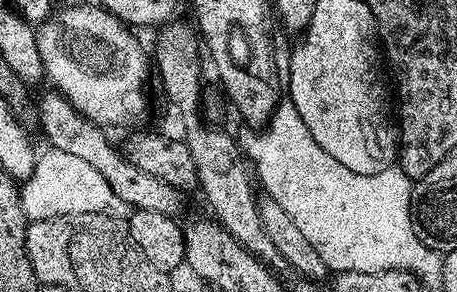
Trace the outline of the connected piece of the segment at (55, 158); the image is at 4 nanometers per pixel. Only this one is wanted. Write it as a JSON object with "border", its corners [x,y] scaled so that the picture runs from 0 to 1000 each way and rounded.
{"border":[[[112,507],[81,538],[79,572],[66,606],[50,613],[44,678],[61,760],[101,753],[118,740],[206,733],[230,716],[228,692],[247,688],[249,668],[236,623],[214,586],[197,575],[153,521]]]}

